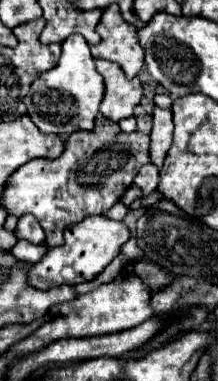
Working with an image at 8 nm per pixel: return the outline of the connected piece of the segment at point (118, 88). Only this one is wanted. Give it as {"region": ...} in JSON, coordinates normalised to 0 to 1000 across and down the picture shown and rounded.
{"region":[[[440,160],[450,192],[477,202],[486,244],[459,276],[459,297],[514,318],[550,318],[615,302],[615,281],[651,260],[651,218],[633,202],[578,207],[550,171],[514,160]]]}

